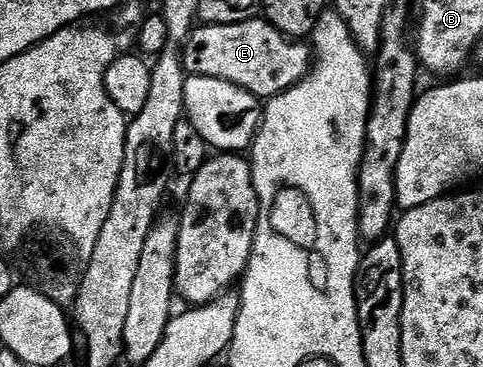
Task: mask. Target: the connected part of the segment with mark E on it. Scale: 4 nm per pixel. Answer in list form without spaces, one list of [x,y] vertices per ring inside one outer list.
[[[256,16],[237,24],[196,25],[181,47],[183,68],[191,76],[209,76],[237,84],[260,100],[270,100],[293,88],[311,73],[313,50],[306,41],[288,38],[263,16]]]

